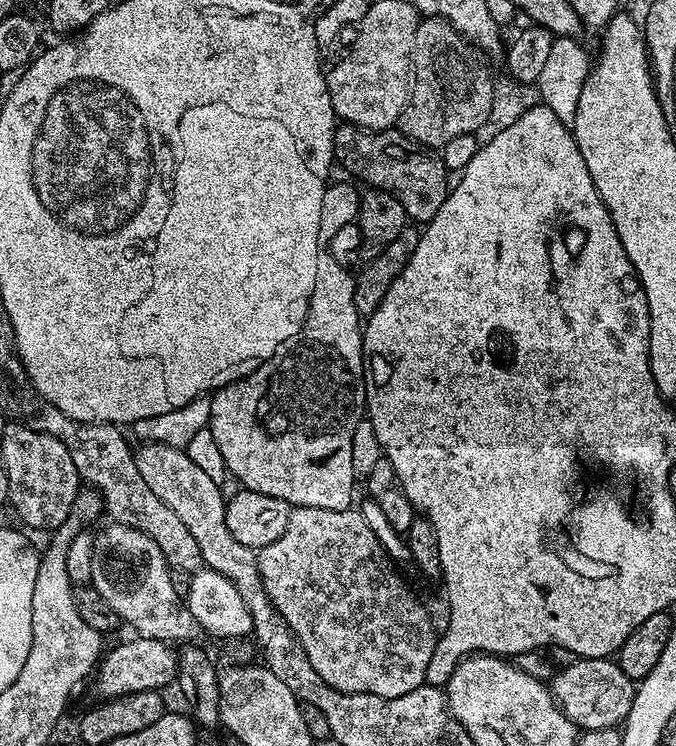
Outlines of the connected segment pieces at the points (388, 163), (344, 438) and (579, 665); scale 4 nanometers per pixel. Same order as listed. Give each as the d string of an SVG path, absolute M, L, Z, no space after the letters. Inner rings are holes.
M341 123L333 134L335 163L357 176L369 189L386 192L402 204L407 219L423 226L430 223L434 214L442 210L450 191L450 173L443 159L436 160L431 151L406 142L403 135L392 130L370 132ZM396 135L396 136L395 136ZM412 147L412 148L411 148ZM414 220L417 220L414 221Z
M326 266L317 273L312 297L308 302L308 318L300 327L299 336L291 336L270 359L262 361L248 376L227 384L225 388L217 388L211 393L210 399L210 429L214 441L218 444L222 458L227 464L231 479L236 479L237 485L254 490L258 494L270 494L270 498L282 498L290 506L298 508L325 508L338 510L353 507L352 487L358 484L354 474L354 462L350 459L350 442L358 422L362 418L366 405L364 402L364 338L362 335L362 318L354 306L354 300L344 300L344 284L354 279L353 273L339 272L336 266Z
M582 658L569 668L561 668L550 680L550 691L565 714L580 730L616 728L623 725L636 697L633 680L622 671L615 659L590 660Z

